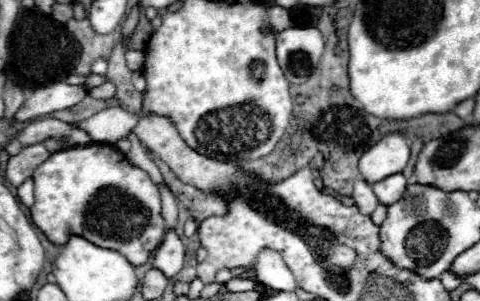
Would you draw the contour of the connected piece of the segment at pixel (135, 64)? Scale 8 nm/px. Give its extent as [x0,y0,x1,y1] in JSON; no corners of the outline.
[125,48,143,70]

